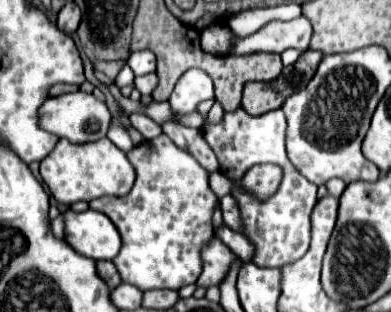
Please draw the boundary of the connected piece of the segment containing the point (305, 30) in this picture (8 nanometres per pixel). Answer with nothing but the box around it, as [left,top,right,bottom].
[233,16,311,54]

